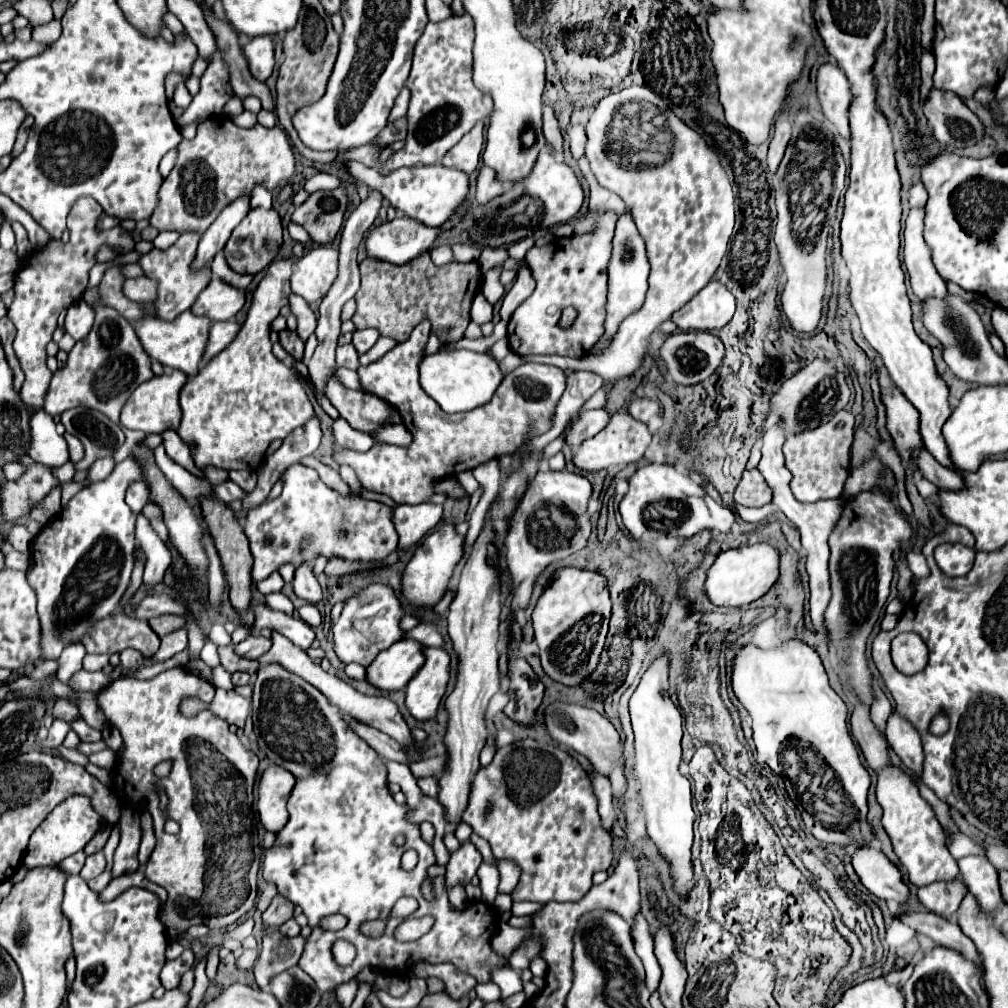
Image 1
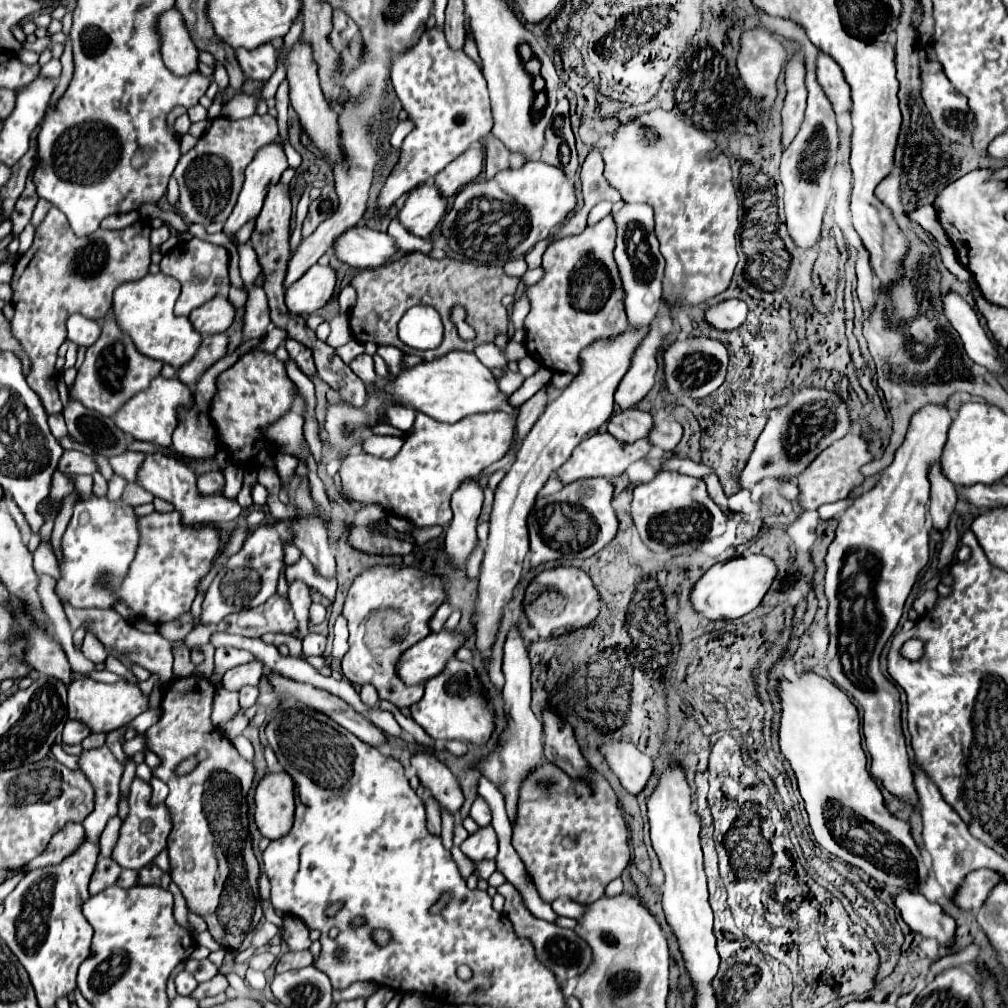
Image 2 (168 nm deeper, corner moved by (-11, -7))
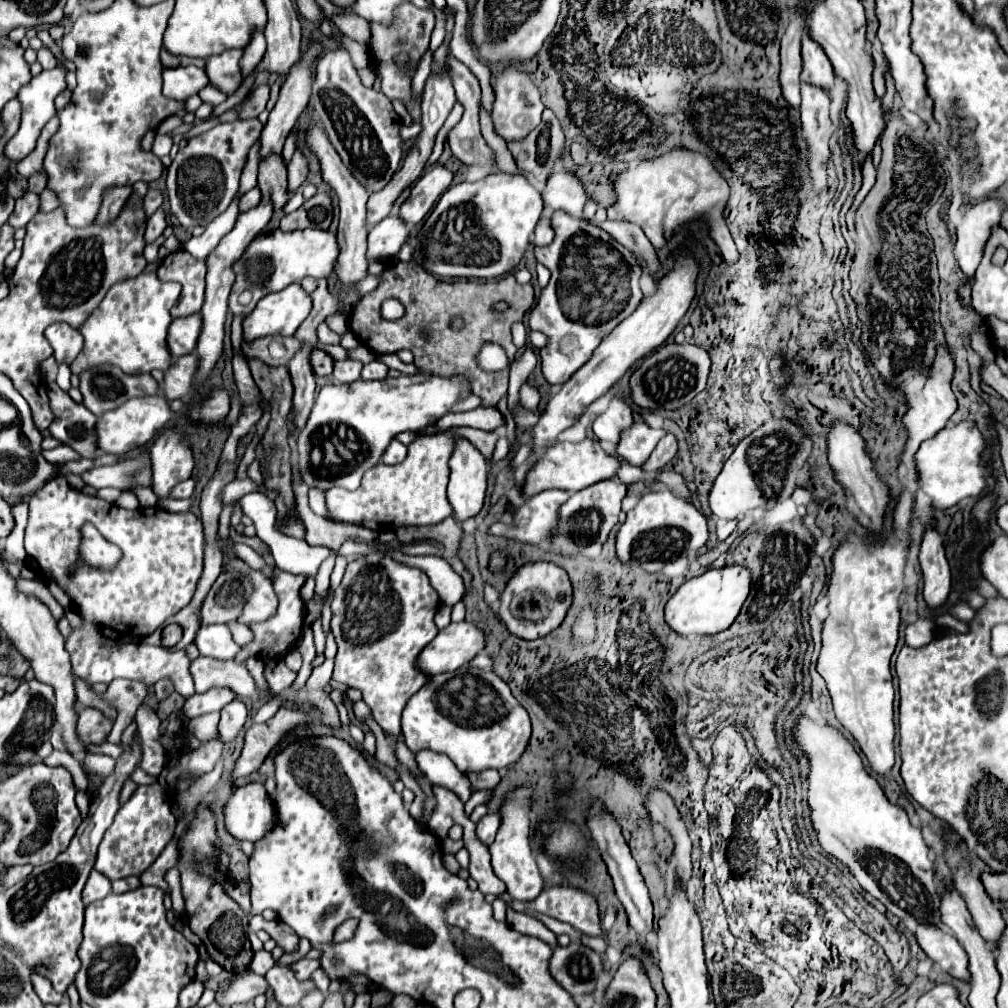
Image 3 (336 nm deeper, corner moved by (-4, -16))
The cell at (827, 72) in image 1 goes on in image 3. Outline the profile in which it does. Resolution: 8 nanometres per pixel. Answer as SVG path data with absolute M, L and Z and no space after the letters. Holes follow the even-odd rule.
M808 34L802 36L802 62L804 62L804 68L800 74L802 82L832 90L832 84L834 84L832 64L824 54L822 46L814 42Z

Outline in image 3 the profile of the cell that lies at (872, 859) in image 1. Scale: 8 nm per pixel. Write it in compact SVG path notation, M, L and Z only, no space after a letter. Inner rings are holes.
M920 926L916 940L928 958L932 958L944 972L958 980L970 980L966 950L952 934L936 926Z

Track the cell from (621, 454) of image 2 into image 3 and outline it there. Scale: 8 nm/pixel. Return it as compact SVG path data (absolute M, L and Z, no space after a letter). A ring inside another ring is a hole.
M584 440L580 444L572 444L572 442L556 442L550 448L546 448L546 452L542 452L542 456L536 458L536 462L530 466L530 470L526 472L524 484L520 494L524 498L530 498L542 490L572 490L578 492L586 486L592 486L600 480L612 478L616 474L616 470L620 468L620 462L612 456L608 456L598 440Z

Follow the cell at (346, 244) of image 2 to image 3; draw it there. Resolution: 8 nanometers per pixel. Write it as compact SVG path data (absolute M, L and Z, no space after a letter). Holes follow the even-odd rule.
M304 228L304 230L292 230L292 232L282 232L272 230L272 232L262 232L258 234L244 250L242 258L232 264L236 280L232 284L232 292L228 296L228 308L232 314L244 314L248 316L256 304L270 292L278 292L290 284L298 284L306 276L314 278L328 278L334 272L334 264L338 258L338 242L336 234L326 232L326 230L314 230L314 228Z

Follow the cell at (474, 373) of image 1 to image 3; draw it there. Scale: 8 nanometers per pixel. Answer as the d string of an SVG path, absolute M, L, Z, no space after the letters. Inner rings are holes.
M414 374L414 376L398 376L398 378L384 378L376 382L364 382L356 380L350 384L326 384L312 406L312 412L308 416L306 426L298 432L296 448L298 448L298 470L302 480L310 488L330 490L334 486L354 490L360 486L362 476L366 470L374 468L382 452L386 452L388 444L394 440L396 434L414 430L422 432L426 426L430 426L432 420L442 418L448 414L452 402L458 398L468 396L468 382L462 378L442 378L436 374Z

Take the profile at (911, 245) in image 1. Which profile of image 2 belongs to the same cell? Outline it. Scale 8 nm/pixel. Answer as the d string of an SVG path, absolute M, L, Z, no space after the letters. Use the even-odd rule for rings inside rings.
M955 291L943 295L943 311L949 319L951 327L961 335L965 353L979 365L987 367L993 375L1001 375L1005 365L999 357L997 349L989 341L987 333L983 331L975 309Z

